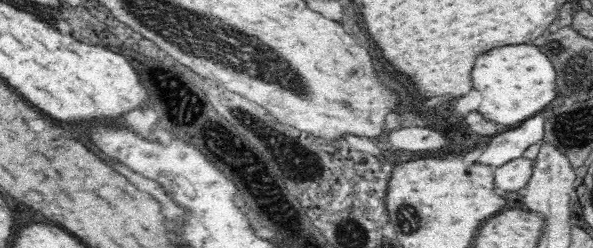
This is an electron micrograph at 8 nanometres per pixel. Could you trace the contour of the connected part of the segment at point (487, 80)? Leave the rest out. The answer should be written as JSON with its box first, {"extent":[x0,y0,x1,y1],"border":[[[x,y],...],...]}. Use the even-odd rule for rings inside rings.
{"extent":[471,43,557,125],"border":[[[529,43],[497,47],[479,55],[471,73],[473,89],[483,95],[483,107],[479,107],[479,113],[487,121],[499,125],[518,125],[549,105],[557,97],[556,77],[557,72],[549,57],[541,48]]]}

